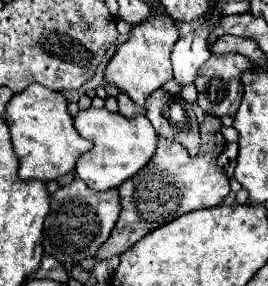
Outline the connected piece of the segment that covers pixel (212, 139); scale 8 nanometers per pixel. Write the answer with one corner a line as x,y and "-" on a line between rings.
206,114
206,120
202,122
200,150
194,158
188,156
188,150
176,140
168,140
164,136
158,138
158,146
150,162
136,176
128,178
118,188
122,212
110,238
98,248
94,256
98,262
126,252
148,232
176,220
182,214
188,214
198,208
218,206
230,194
228,176
224,176
224,172
218,168
216,162
220,152
226,148
226,140
220,130
222,130
222,120

